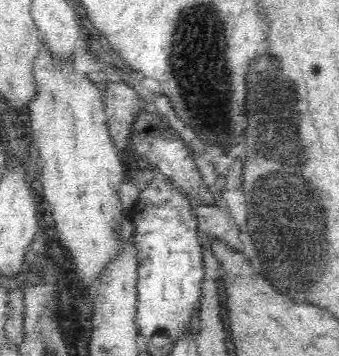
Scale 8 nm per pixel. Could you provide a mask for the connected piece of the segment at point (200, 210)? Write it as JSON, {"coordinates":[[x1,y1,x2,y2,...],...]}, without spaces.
{"coordinates":[[192,153,192,157,194,157,195,164,198,166,199,172,202,174,202,179,204,179,204,183,206,183,207,188,212,192,215,204,214,205,204,205,204,203,199,203,194,208,194,212,196,216,198,217,198,228,200,231,202,242,206,242,208,245,210,243,210,236,214,236,215,240,219,240,220,242,223,242,226,246,229,246,232,249,235,249,236,251,241,251,244,248,244,245,242,244,242,240,240,239,240,232,237,228,237,225,234,224,234,221,231,219,230,209,226,208,223,204,222,200,222,190,218,188,218,186,215,186,215,174,214,169,210,167,210,165,206,165,204,163,204,160,201,160,199,156,195,156,195,154]]}

